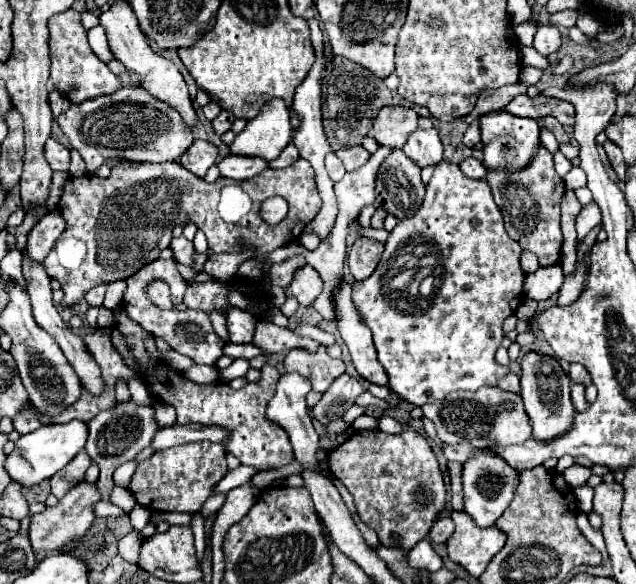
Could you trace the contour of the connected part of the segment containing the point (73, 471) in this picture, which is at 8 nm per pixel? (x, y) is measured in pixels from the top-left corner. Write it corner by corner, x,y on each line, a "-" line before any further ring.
82,449
76,457
74,457
74,461
70,461
64,468
62,468
56,475
52,475
52,479
50,479
50,483
52,483
52,493
60,499
60,497
64,497
76,483
80,483
82,481
82,477
84,477
84,471
87,471
88,467
90,467
90,457
88,457
88,453

